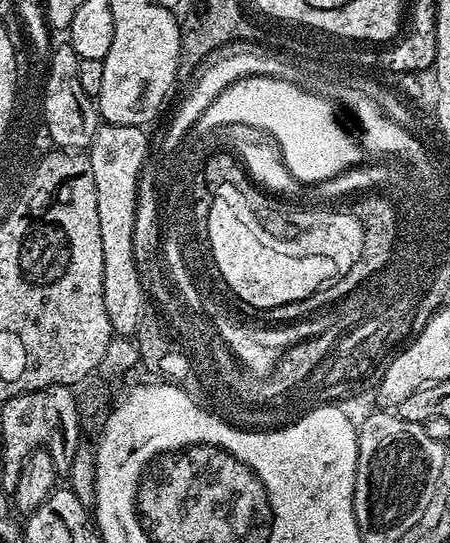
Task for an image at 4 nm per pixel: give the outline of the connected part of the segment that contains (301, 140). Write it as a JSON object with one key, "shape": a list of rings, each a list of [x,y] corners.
{"shape":[[[248,76],[229,84],[200,114],[197,131],[212,133],[213,124],[226,120],[242,120],[265,130],[267,136],[277,137],[286,154],[290,169],[344,168],[338,166],[338,131],[342,129],[334,117],[334,104],[317,91],[305,92],[293,80],[277,80],[271,76]]]}

